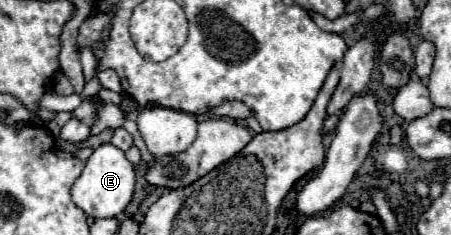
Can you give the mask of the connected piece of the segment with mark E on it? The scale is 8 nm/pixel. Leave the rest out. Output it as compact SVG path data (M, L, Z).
M105 143L93 151L93 155L87 159L83 173L77 177L77 181L71 187L71 199L73 203L83 209L85 215L93 219L107 219L117 217L125 211L133 197L135 189L135 169L133 163L127 161L125 153L121 149L115 149L115 145Z

